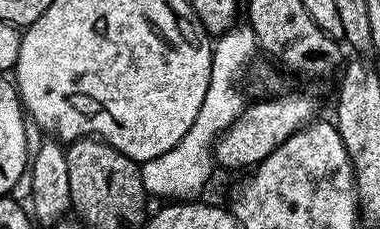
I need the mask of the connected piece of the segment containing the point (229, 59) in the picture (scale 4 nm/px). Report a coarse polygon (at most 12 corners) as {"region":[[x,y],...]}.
{"region":[[257,35],[216,37],[211,82],[187,134],[141,164],[150,197],[197,198],[214,145],[247,99],[233,88],[258,55]]}

